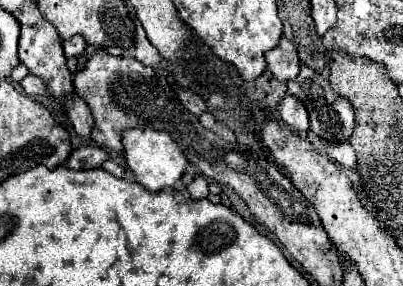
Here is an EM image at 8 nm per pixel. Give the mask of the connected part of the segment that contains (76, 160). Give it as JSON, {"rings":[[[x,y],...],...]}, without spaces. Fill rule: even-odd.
{"rings":[[[80,146],[70,154],[66,166],[72,170],[92,170],[92,168],[100,168],[106,160],[108,160],[108,152],[104,148]]]}

